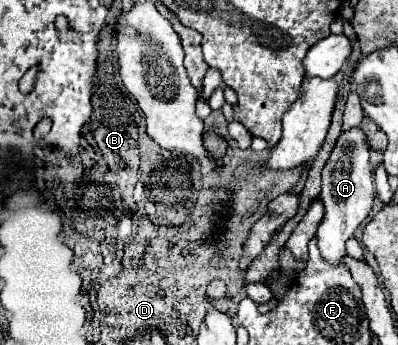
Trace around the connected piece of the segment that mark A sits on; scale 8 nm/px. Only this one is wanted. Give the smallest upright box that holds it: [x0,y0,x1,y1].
[318,127,376,263]

